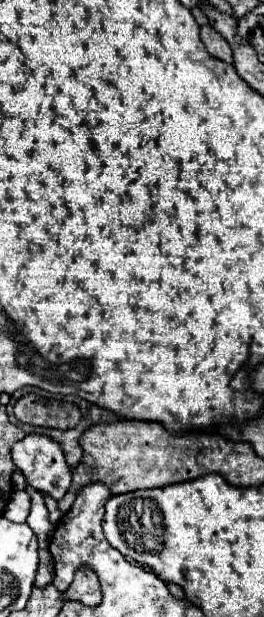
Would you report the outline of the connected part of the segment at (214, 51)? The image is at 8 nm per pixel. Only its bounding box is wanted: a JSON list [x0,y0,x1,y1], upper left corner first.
[201,26,233,64]

